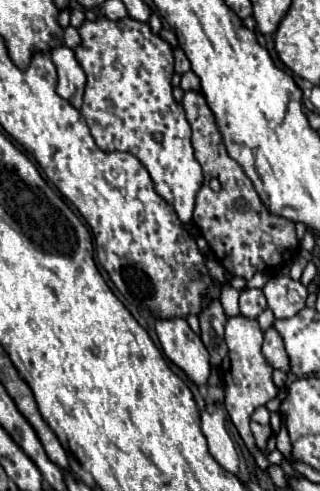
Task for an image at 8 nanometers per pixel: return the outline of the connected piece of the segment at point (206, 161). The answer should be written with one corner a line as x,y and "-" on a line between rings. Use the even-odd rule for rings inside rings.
186,91
182,99
182,107
192,127
194,155
204,171
204,183
196,195
192,223
198,227
200,235
208,241
218,263
226,267
230,275
242,279
252,279
256,271
278,269
288,265
288,261
294,257
300,245
294,223
290,219
272,215
264,207
244,169
228,155
220,129
216,127
216,117
212,115
212,109
208,107
204,95
196,91
-
212,177
220,179
222,183
222,189
218,193
214,193
208,187

